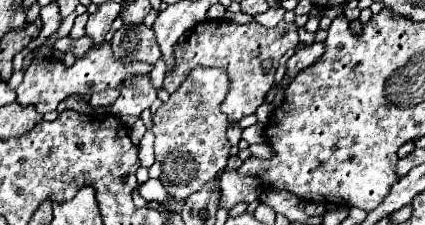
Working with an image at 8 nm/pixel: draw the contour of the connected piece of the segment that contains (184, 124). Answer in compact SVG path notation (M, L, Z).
M195 68L157 110L151 128L155 134L155 164L149 168L149 176L161 180L169 196L179 202L185 202L193 192L209 184L227 166L231 144L225 138L225 130L229 120L219 112L225 92L227 72L221 68Z

